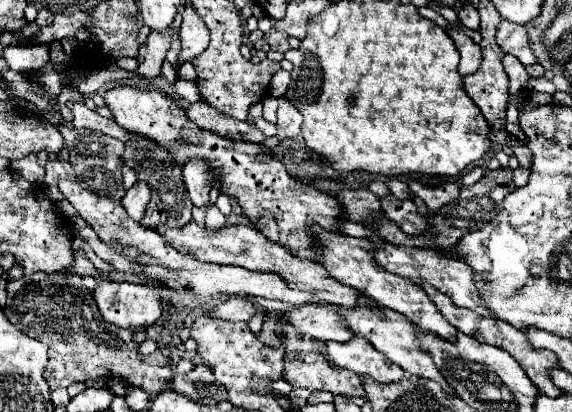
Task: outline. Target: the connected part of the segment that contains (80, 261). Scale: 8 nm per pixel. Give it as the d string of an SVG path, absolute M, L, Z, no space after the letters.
M75 238L75 246L77 246L77 252L75 252L75 264L71 266L71 272L77 272L77 274L81 274L81 276L99 276L99 272L97 272L97 268L85 258L85 254L83 254L83 250L81 250L81 244L83 244L83 240L81 238Z

